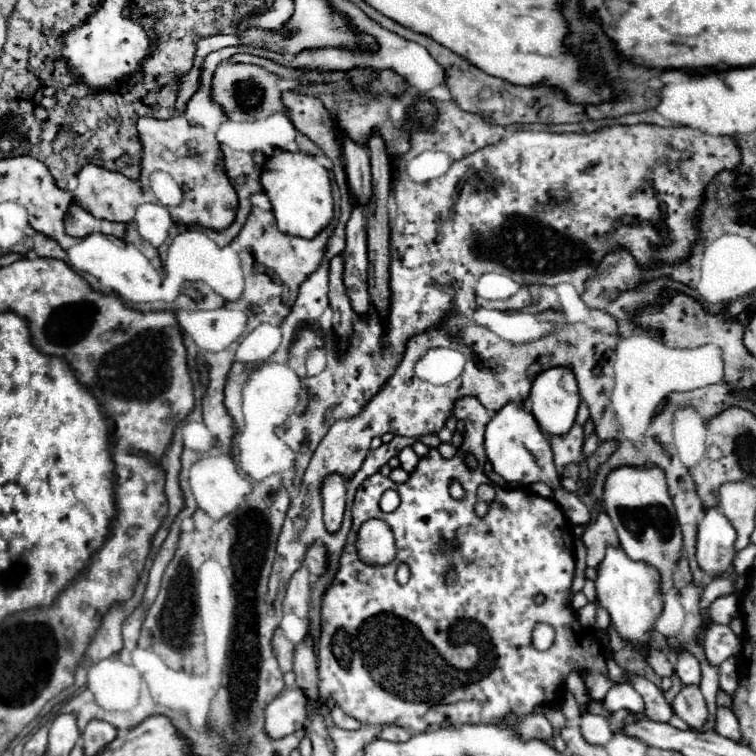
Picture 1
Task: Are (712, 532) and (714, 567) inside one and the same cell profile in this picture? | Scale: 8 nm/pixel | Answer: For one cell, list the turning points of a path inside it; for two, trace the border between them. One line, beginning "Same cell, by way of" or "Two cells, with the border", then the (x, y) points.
Same cell, by way of (711, 550)

